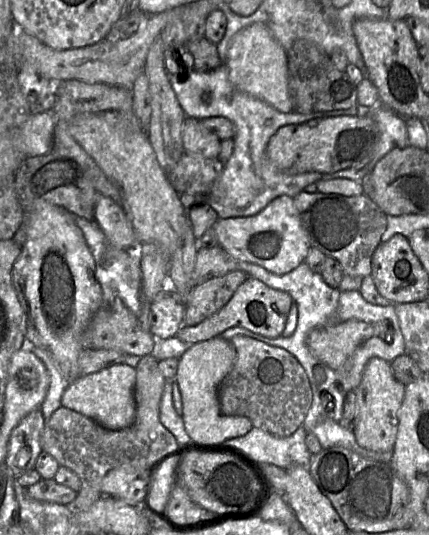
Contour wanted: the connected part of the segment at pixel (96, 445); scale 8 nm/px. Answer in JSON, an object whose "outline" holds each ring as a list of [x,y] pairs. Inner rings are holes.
{"outline":[[[149,354],[141,357],[136,366],[136,415],[131,426],[109,430],[93,419],[63,406],[46,423],[42,449],[53,456],[60,466],[75,472],[82,483],[75,500],[67,505],[73,514],[87,510],[100,498],[102,480],[110,470],[128,465],[136,470],[148,471],[149,474],[179,445],[175,436],[160,421],[160,404],[166,378],[159,370],[159,361]]]}

